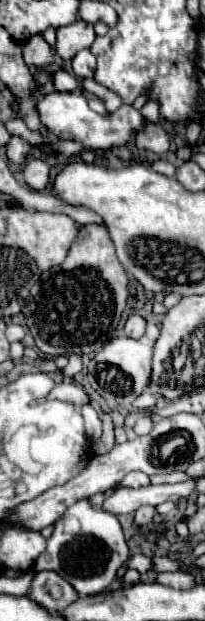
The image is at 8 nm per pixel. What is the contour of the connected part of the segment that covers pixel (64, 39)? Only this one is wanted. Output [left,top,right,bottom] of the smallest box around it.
[57,20,95,60]

